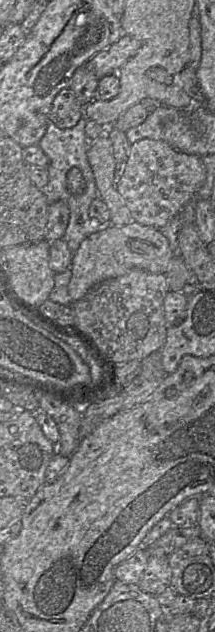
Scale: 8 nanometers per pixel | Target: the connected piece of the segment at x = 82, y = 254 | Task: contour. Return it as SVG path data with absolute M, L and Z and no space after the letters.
M135 221L124 226L112 225L86 237L73 253L68 294L72 302L77 301L95 285L107 279L122 276L132 269L165 274L174 256L169 240L159 229Z

